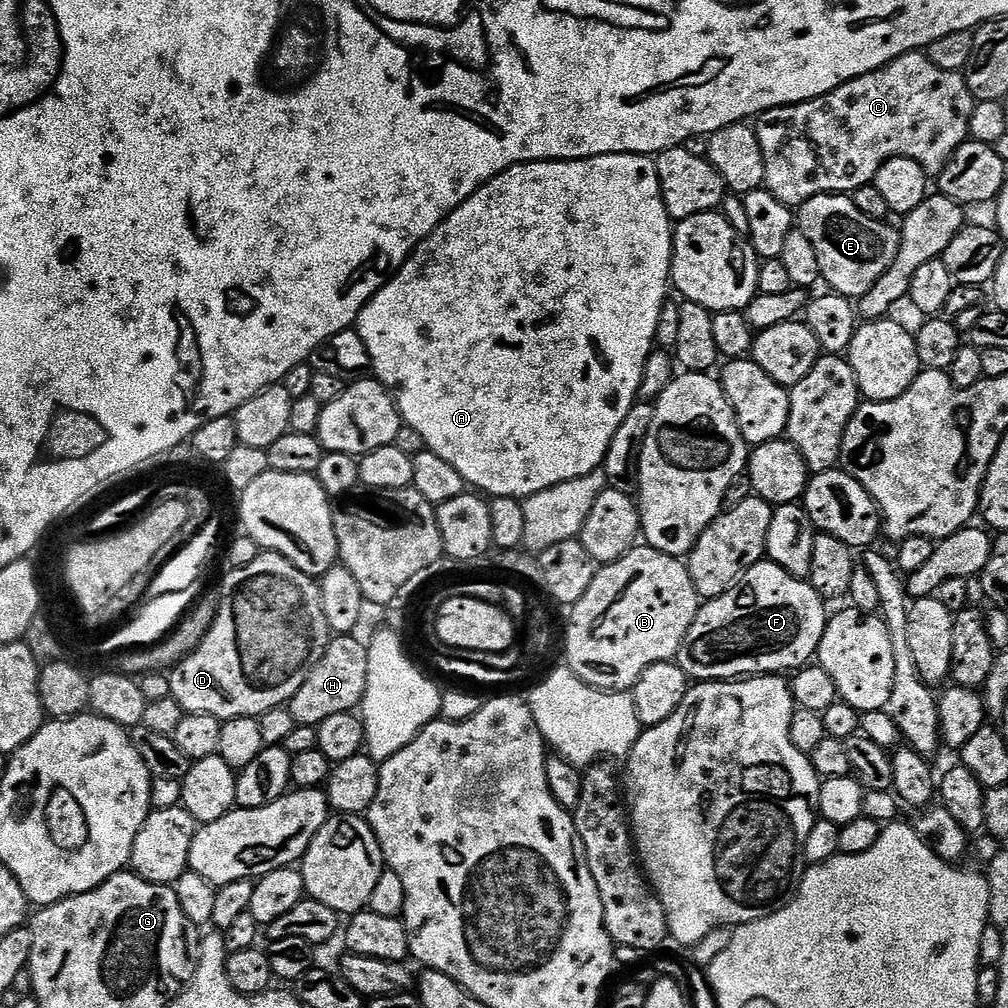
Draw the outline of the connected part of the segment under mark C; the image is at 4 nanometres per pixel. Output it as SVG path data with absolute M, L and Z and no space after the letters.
M923 51L907 52L905 56L900 56L889 62L886 67L874 70L870 74L862 74L853 80L848 80L845 84L838 86L834 91L828 92L824 96L819 96L813 100L804 100L800 104L787 104L784 108L771 108L768 112L760 113L754 127L758 142L762 146L762 158L766 162L764 183L768 191L774 194L774 198L778 198L789 206L799 206L815 196L854 193L856 189L873 183L881 166L886 161L893 160L896 156L905 156L914 162L918 162L924 167L924 171L928 173L929 177L939 177L940 171L950 162L952 155L969 139L968 127L970 126L973 107L974 97L961 73L942 70L938 66L934 66L934 62L930 62Z

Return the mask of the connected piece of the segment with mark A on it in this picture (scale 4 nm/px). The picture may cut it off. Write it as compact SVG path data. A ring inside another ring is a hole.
M617 154L614 156L595 156L594 158L586 158L585 160L531 160L529 164L515 164L514 166L510 166L504 172L499 172L494 179L486 181L486 183L466 202L459 204L459 206L412 251L412 255L408 257L408 261L400 265L400 269L397 270L395 276L364 305L364 309L361 310L358 317L358 331L362 342L366 342L366 350L370 350L372 372L374 373L375 379L379 380L385 388L394 393L396 408L400 412L401 421L403 421L407 427L418 430L418 434L422 434L422 442L424 443L425 449L434 454L438 454L438 458L446 458L446 462L450 462L450 466L454 466L454 470L458 470L458 474L462 474L465 485L472 487L473 484L474 487L481 488L481 490L476 489L481 493L489 492L489 494L484 493L489 497L514 496L517 498L527 498L547 488L558 486L567 480L582 478L586 474L595 472L603 465L604 455L608 452L610 442L614 438L618 426L622 426L622 418L626 418L626 414L630 411L633 404L637 403L640 395L640 383L642 382L644 367L648 361L649 354L654 350L660 311L664 309L664 302L669 299L670 296L673 235L674 221L666 210L666 202L662 198L662 190L660 189L660 179L658 178L656 161L652 156Z

